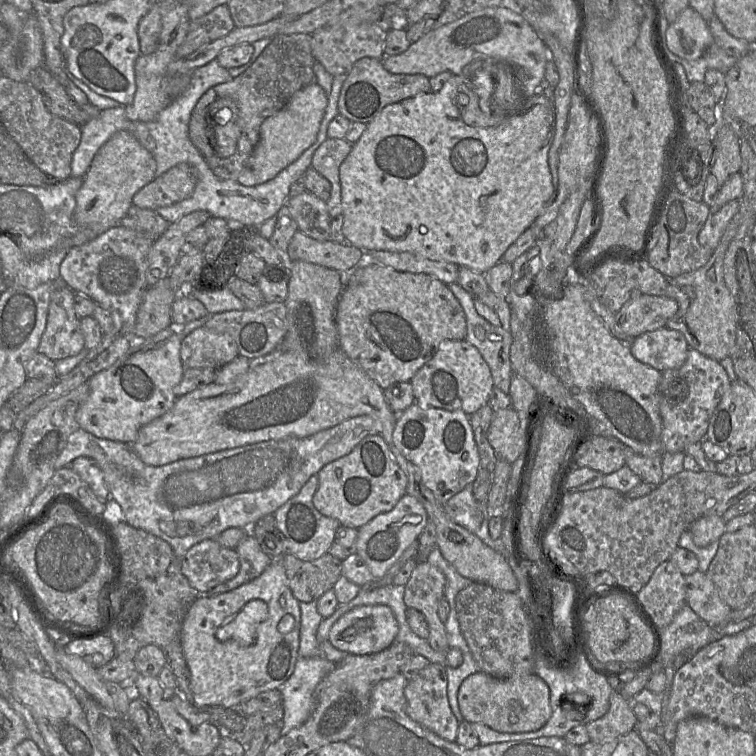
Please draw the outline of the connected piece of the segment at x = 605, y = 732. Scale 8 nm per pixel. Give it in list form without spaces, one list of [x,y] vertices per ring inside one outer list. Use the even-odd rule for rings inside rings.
[[[613,690],[607,713],[588,723],[586,727],[591,741],[604,742],[630,732],[637,727],[637,724],[632,703],[620,692]]]

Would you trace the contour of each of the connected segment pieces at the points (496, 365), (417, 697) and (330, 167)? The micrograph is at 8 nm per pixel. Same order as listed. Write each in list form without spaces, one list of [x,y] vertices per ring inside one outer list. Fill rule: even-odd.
[[[458,283],[448,285],[460,302],[466,316],[466,341],[475,346],[488,364],[494,386],[509,394],[513,370],[510,349],[513,337],[509,331],[492,325],[480,316],[474,305],[474,296]]]
[[[430,663],[408,680],[404,689],[407,702],[406,713],[413,721],[439,737],[449,742],[456,742],[459,722],[450,708],[447,686],[446,665]]]
[[[327,138],[313,154],[311,167],[331,184],[330,198],[327,201],[331,218],[342,213],[339,168],[349,155],[352,145],[346,139]]]

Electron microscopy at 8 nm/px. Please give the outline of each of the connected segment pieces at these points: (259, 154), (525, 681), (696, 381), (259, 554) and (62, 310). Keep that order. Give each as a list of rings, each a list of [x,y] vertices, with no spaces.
[[[317,83],[296,91],[285,107],[268,117],[260,126],[259,142],[247,160],[237,182],[243,186],[256,186],[270,181],[284,168],[298,159],[317,138],[328,98]]]
[[[477,672],[462,682],[457,698],[464,721],[481,723],[501,733],[536,731],[543,727],[552,715],[549,686],[535,673],[495,678]]]
[[[692,348],[681,367],[663,371],[658,391],[664,452],[685,453],[689,445],[706,439],[710,418],[730,386],[731,381],[720,362]]]
[[[249,532],[241,539],[235,550],[240,562],[238,574],[204,595],[216,595],[238,588],[260,576],[273,561],[260,549],[258,542]]]
[[[63,286],[50,300],[45,331],[37,352],[52,361],[59,361],[79,354],[85,348],[81,319],[74,310],[75,293]]]

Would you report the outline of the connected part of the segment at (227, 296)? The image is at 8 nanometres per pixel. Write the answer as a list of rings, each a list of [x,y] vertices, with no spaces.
[[[186,285],[180,289],[179,295],[193,297],[200,301],[211,315],[233,310],[245,310],[243,302],[239,300],[228,287],[212,292],[201,292],[194,289],[191,285]]]

